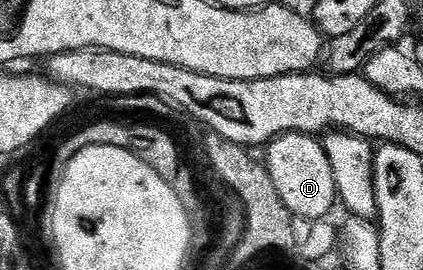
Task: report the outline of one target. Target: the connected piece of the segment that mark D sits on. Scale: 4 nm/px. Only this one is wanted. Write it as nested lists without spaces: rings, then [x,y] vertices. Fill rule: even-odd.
[[[282,134],[267,147],[269,155],[263,158],[271,180],[275,180],[275,192],[283,200],[294,219],[306,218],[312,224],[328,219],[333,205],[338,205],[335,188],[335,172],[331,172],[331,160],[327,160],[324,145],[311,134]]]

